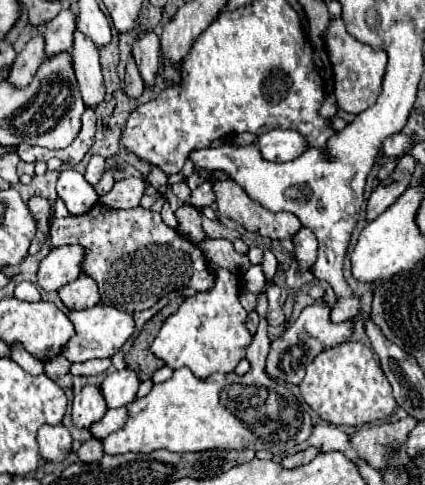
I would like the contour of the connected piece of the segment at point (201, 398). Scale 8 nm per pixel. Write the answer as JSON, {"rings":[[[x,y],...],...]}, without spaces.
{"rings":[[[256,296],[256,312],[260,314],[260,326],[252,340],[252,344],[246,350],[246,358],[250,362],[250,370],[244,376],[236,374],[212,374],[206,380],[196,378],[190,368],[174,370],[174,376],[162,384],[156,384],[152,392],[140,400],[134,400],[128,406],[128,422],[122,430],[110,434],[104,438],[104,452],[106,454],[124,454],[124,452],[154,452],[154,450],[170,450],[170,452],[206,452],[212,448],[220,450],[266,450],[270,454],[284,454],[286,450],[294,448],[296,444],[304,442],[312,434],[312,420],[308,412],[298,404],[296,396],[276,380],[272,380],[264,366],[266,366],[266,354],[270,348],[270,340],[266,334],[268,322],[266,322],[266,298]]]}

